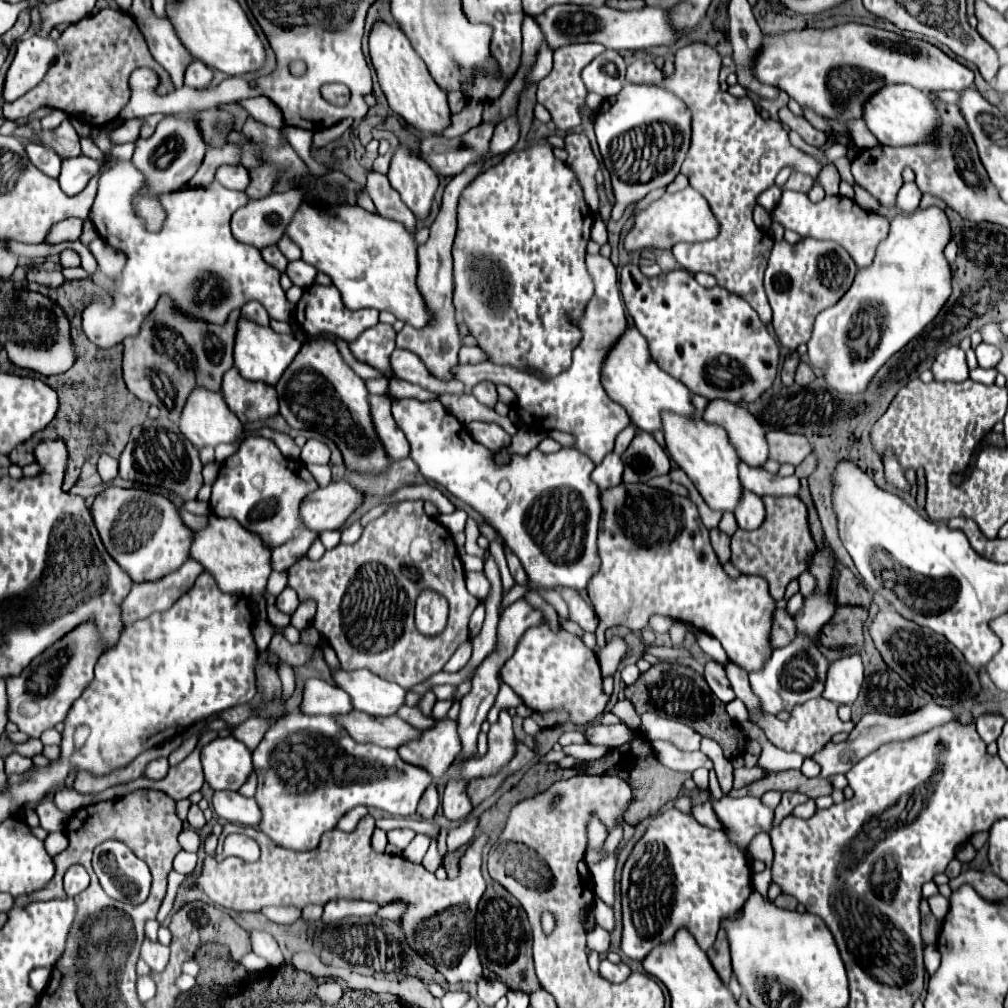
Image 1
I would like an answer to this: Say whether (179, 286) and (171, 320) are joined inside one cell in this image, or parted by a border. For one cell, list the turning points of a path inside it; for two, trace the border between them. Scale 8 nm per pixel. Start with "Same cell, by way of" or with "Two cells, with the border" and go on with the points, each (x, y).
Two cells, with the border (135, 336), (141, 331), (143, 321), (157, 306), (161, 297), (169, 298), (175, 311), (182, 313), (184, 316), (212, 323)

